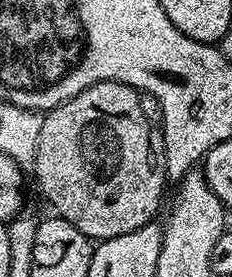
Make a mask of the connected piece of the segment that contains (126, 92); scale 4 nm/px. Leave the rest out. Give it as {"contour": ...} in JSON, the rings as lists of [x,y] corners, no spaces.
{"contour":[[[109,79],[84,89],[76,97],[64,101],[60,106],[53,107],[42,115],[42,128],[40,129],[40,137],[36,145],[36,157],[34,158],[32,174],[38,178],[38,187],[42,190],[43,197],[55,207],[54,211],[71,222],[80,233],[86,235],[91,241],[120,237],[124,233],[132,233],[132,229],[140,229],[145,223],[151,222],[155,218],[154,214],[157,213],[158,206],[162,203],[162,186],[167,186],[168,183],[166,177],[166,156],[161,138],[156,137],[155,128],[144,117],[144,109],[140,109],[138,97],[139,92],[135,88]]]}

